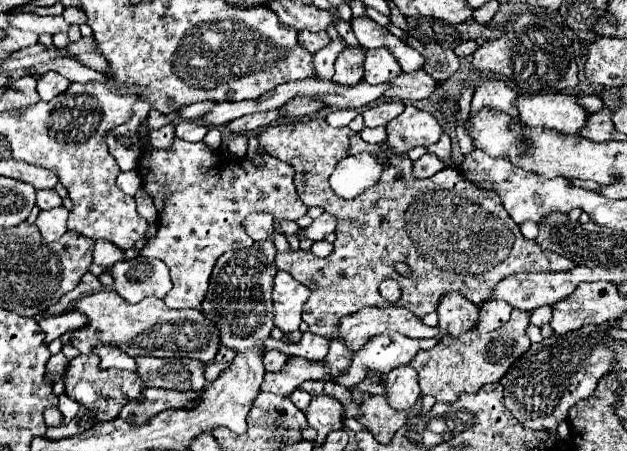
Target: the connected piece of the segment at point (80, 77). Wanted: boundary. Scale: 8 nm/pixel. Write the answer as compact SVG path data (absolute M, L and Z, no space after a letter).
M58 59L54 63L42 63L42 65L34 65L32 67L34 71L38 71L40 75L44 75L46 71L62 71L62 75L70 81L78 81L78 83L92 83L92 81L98 81L98 83L110 83L110 79L104 75L104 73L98 73L74 59Z

